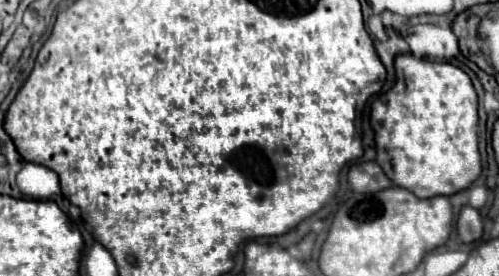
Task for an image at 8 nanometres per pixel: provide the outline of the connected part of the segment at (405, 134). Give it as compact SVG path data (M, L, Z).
M411 53L395 55L395 87L371 103L371 129L375 133L377 155L375 161L383 173L397 185L405 187L417 197L453 195L469 187L481 175L481 159L477 149L477 93L465 71L451 63L437 63L413 57Z

